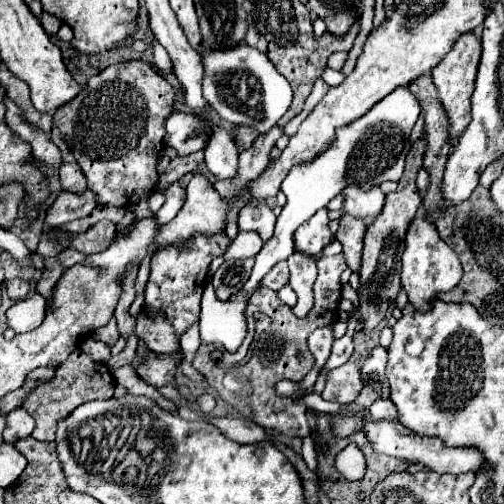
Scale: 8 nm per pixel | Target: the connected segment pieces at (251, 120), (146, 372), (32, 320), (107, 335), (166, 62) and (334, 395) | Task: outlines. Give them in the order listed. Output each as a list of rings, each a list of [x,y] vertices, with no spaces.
[[[245,42],[231,46],[201,50],[201,64],[203,64],[203,98],[207,104],[227,122],[253,126],[261,134],[266,133],[277,124],[277,120],[287,112],[293,100],[293,90],[277,70],[269,58],[257,48],[247,46]]]
[[[153,354],[147,358],[145,364],[137,368],[137,374],[141,380],[149,382],[151,386],[165,386],[173,382],[175,376],[175,366],[181,362],[181,354]]]
[[[39,294],[19,300],[7,310],[7,324],[17,334],[35,330],[43,322],[43,318],[45,318],[45,300]]]
[[[111,318],[107,326],[97,328],[97,330],[93,332],[93,338],[95,338],[95,340],[105,342],[107,346],[113,346],[113,344],[119,340],[119,332],[117,332],[117,324],[115,324],[115,320]]]
[[[153,42],[153,60],[154,64],[163,72],[170,73],[173,69],[173,63],[169,57],[167,51],[159,44],[159,42]]]
[[[347,362],[347,364],[329,372],[327,384],[325,384],[325,390],[321,396],[331,402],[349,404],[349,402],[357,400],[361,388],[363,388],[361,368],[353,362]]]

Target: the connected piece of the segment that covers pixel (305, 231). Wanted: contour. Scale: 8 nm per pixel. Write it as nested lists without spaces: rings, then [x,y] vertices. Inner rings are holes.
[[[327,208],[317,210],[307,222],[295,230],[295,246],[307,254],[319,254],[327,244],[333,242],[333,232],[329,230]]]

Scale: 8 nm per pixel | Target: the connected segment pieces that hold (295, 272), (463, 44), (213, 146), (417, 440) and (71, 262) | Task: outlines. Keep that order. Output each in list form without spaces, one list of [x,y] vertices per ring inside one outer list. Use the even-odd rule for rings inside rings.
[[[299,252],[291,254],[287,258],[289,270],[291,270],[291,280],[289,286],[297,294],[297,304],[293,306],[293,314],[297,318],[305,318],[309,310],[313,308],[313,282],[317,278],[317,266],[315,260],[309,256],[303,256]]]
[[[465,32],[453,42],[451,50],[431,70],[431,78],[433,78],[433,84],[437,86],[439,100],[443,102],[443,108],[447,110],[447,116],[449,116],[449,122],[451,122],[451,140],[453,142],[457,142],[461,130],[465,130],[465,126],[469,124],[469,118],[471,118],[469,98],[473,94],[473,82],[475,82],[479,58],[481,58],[481,40],[479,40],[479,36],[475,32]]]
[[[221,126],[213,130],[213,138],[205,148],[205,166],[217,180],[237,176],[237,146],[229,130]]]
[[[341,416],[337,418],[337,426],[335,426],[335,432],[337,436],[349,436],[357,430],[357,426],[363,426],[373,448],[379,452],[379,454],[387,454],[387,456],[395,456],[395,458],[405,458],[405,460],[411,460],[419,466],[427,466],[431,468],[433,472],[451,472],[451,474],[461,474],[461,472],[479,472],[485,464],[485,458],[481,454],[481,450],[473,448],[473,446],[447,446],[441,438],[429,438],[429,436],[419,436],[419,434],[413,434],[409,428],[405,428],[403,424],[397,424],[397,422],[387,422],[387,420],[379,420],[379,422],[371,422],[371,424],[361,424],[357,422],[355,418],[349,418],[349,416]]]
[[[65,248],[57,258],[63,264],[63,268],[71,268],[71,266],[75,266],[79,262],[85,262],[85,256],[75,248]]]

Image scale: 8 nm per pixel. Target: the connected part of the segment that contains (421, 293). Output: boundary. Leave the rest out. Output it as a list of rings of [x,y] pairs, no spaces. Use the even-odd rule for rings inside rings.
[[[417,212],[417,216],[411,220],[405,236],[405,250],[401,256],[401,286],[405,288],[409,302],[417,306],[417,310],[427,310],[429,300],[437,296],[437,292],[449,292],[457,282],[461,280],[461,262],[457,254],[451,250],[449,244],[441,240],[437,234],[435,224],[425,216],[425,212]]]

